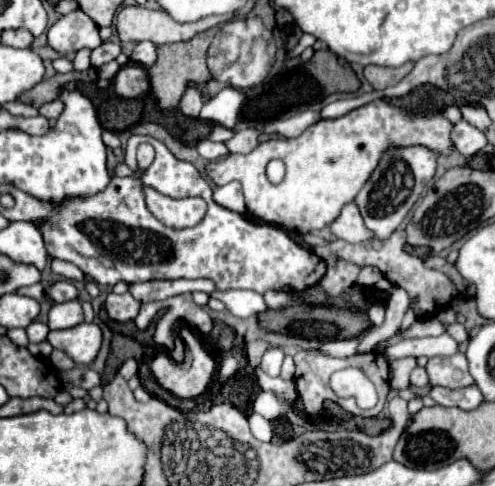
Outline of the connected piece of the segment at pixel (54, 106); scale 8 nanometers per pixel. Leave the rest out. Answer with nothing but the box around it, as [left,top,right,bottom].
[38,100,62,120]

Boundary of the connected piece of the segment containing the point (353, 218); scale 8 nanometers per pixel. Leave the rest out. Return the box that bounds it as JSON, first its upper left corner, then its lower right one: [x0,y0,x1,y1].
[330,202,372,242]

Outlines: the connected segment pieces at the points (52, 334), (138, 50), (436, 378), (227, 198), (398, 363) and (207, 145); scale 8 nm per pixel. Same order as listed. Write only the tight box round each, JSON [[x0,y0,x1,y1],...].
[[46,324,102,364],[130,42,156,68],[426,352,474,388],[214,182,246,214],[390,356,416,388],[196,138,228,160]]

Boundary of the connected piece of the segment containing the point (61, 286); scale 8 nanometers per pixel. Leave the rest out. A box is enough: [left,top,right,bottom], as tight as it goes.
[44,280,78,302]

